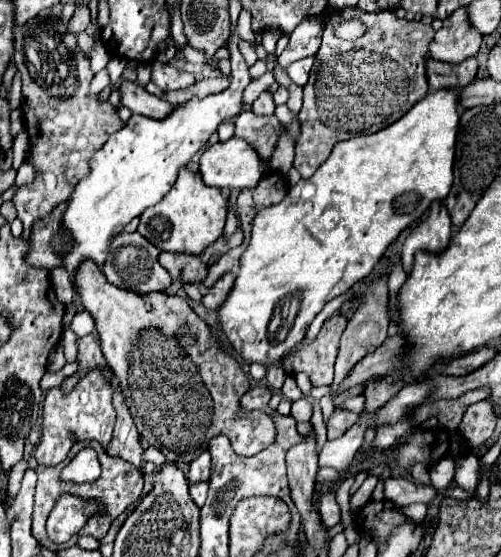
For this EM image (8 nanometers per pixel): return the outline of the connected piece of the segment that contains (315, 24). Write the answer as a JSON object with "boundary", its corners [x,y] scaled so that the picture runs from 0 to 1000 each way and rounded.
{"boundary":[[[637,34],[629,38],[605,38],[585,59],[573,88],[553,102],[561,124],[581,117],[585,110],[597,110],[605,102],[629,99],[641,81],[641,59],[645,59],[645,41]]]}

